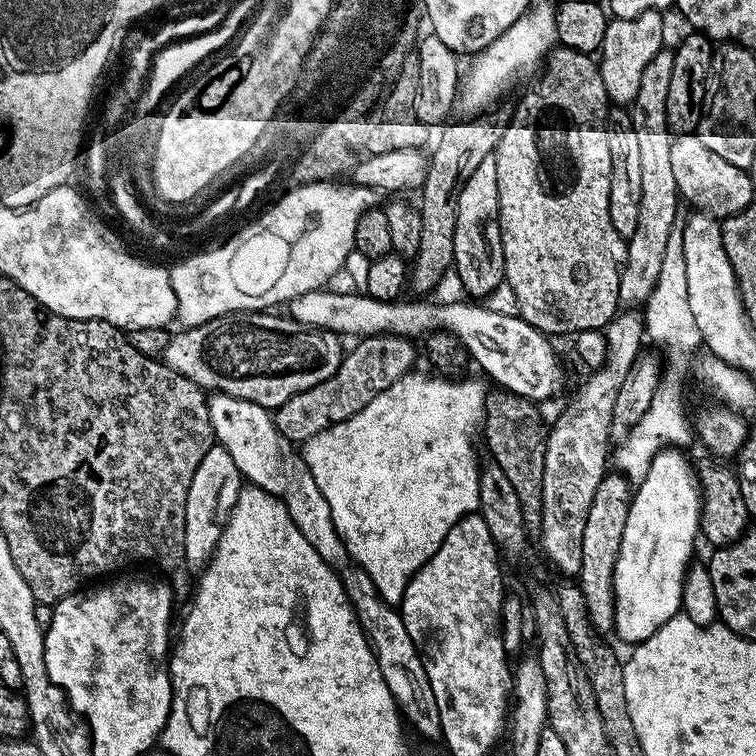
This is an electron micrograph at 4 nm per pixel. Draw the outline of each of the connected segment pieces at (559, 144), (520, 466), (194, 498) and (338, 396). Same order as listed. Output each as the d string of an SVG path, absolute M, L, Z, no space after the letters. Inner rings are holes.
M557 46L548 53L539 76L540 81L537 82L536 89L526 93L521 98L516 112L514 108L511 113L506 130L502 134L502 142L498 142L494 153L498 166L499 222L502 250L504 251L504 279L518 298L519 316L530 326L537 328L538 331L556 337L562 335L563 332L575 334L582 330L603 330L608 327L613 316L617 315L620 304L620 272L623 270L628 257L625 237L620 236L618 230L614 230L614 222L610 222L610 174L612 167L610 166L610 142L608 141L608 125L606 123L610 111L610 101L606 94L606 86L602 86L599 63L587 52Z
M492 390L487 393L482 409L482 428L484 440L488 443L487 455L510 478L510 486L518 493L518 502L522 502L522 514L529 533L541 531L540 516L543 506L543 466L546 461L547 438L549 425L544 425L544 416L533 401L525 396L513 396L503 390Z
M214 444L203 455L202 461L194 472L194 478L191 479L190 488L187 490L186 538L183 540L183 548L186 550L185 565L191 571L201 571L212 559L217 544L221 540L222 530L225 529L243 486L244 479L234 463L234 458L224 447Z
M365 336L357 339L352 349L347 349L341 359L338 370L326 382L318 382L318 386L310 386L310 390L302 390L294 394L282 406L272 412L274 426L278 426L281 434L293 442L309 440L314 434L322 434L330 426L338 422L346 422L362 406L374 402L382 390L390 390L394 382L417 367L416 348L406 336Z

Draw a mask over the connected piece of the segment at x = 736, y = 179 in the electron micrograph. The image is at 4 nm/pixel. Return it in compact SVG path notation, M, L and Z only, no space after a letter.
M698 134L679 136L670 146L670 163L674 170L677 193L693 204L693 209L713 218L727 218L746 210L754 202L749 173L738 166L730 166L726 158L714 154Z

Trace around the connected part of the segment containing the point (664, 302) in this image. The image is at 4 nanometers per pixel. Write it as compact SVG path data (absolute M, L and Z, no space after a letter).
M672 231L670 242L666 242L666 254L662 257L662 271L658 273L658 282L650 294L647 304L643 305L644 334L649 341L664 346L668 350L666 362L663 361L659 386L654 390L650 409L642 414L637 425L630 430L613 451L612 462L617 471L627 476L629 483L639 484L644 480L654 457L665 448L675 445L675 440L684 440L690 436L690 416L684 413L684 382L693 369L699 350L703 347L698 322L690 314L690 298L686 294L686 254L684 238L679 231Z

